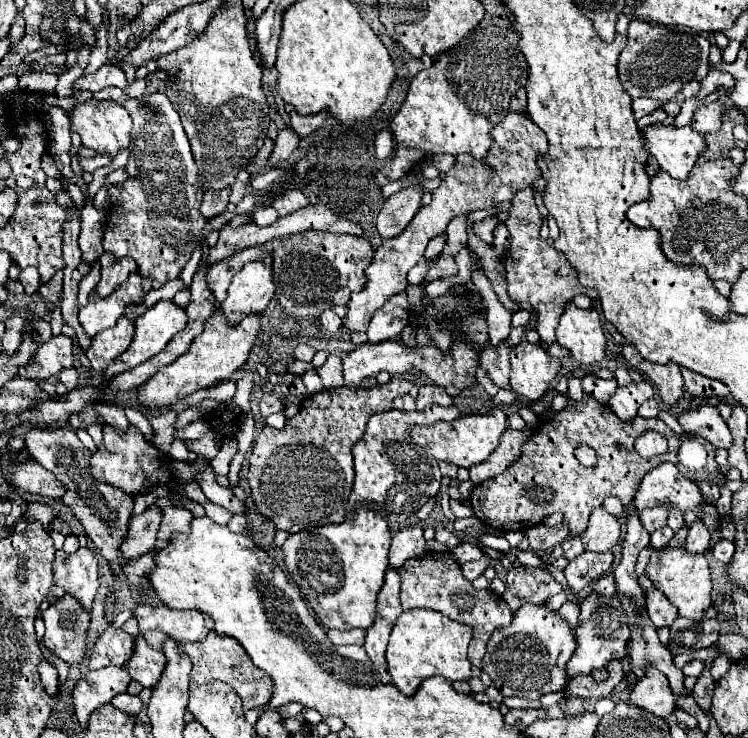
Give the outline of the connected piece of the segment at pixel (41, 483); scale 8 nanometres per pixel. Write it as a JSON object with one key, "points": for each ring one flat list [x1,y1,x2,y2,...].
{"points":[[28,459,28,463,20,463,20,467,8,467,8,483,12,483,12,487,16,489,48,499,60,499,66,491,64,485,34,459]]}

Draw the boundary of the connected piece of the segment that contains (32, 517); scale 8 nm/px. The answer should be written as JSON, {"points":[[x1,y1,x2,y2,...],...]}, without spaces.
{"points":[[28,503,28,509,24,513,26,521,40,521,42,525,54,523,54,509,50,505,42,505,42,503]]}

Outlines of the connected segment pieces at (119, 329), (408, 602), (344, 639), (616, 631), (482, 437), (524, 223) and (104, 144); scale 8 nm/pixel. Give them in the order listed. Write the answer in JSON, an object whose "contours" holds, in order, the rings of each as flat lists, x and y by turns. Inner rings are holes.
{"contours":[[[122,317,116,323,116,327,98,331,92,337,92,345,86,351,86,357,90,359,92,367,102,373,110,361,120,357,130,347,132,337,134,337,134,323,126,317]],[[426,553,424,557,408,559,402,567,394,567,400,575,400,601,402,609,414,609,414,607,424,607,424,609,434,609,444,613,446,617,466,623,474,629,474,639,468,649,468,659,474,667,482,665,482,657,486,653,486,643,490,635,506,627,512,621,512,611,508,603,494,595,492,591,478,591,472,587,472,581,468,581,462,571,458,561,448,553,448,555,432,555]],[[330,629,328,631,328,639,334,645,362,645,364,643,364,637,366,637,366,631,364,629,350,629,350,631]],[[590,593,582,599,580,605,580,627,576,629,578,647,568,661,568,677,574,675,590,675,592,669,604,669,614,659,624,659,628,655,628,639,630,631,626,625,626,615,620,605,620,599,614,597,600,597]],[[494,409,494,411,488,411,484,415,466,415,466,417,452,421,452,423,438,421,438,423,428,425,428,427,416,425,416,427,412,427,410,435,422,449,432,453,438,461,454,463,458,467,468,469,468,467,478,465,490,457,490,453,498,447,500,435,504,431,506,431,506,415,502,409]],[[526,187,524,191,518,191,518,195,512,199,512,207,504,223,512,237,510,251,506,255,506,285,508,285,508,295,516,303,528,301,538,311,536,331,544,343,554,343,556,323,560,319,562,305,566,305,574,295,580,293,588,295,588,289,580,285,576,269,570,267,568,259,540,237,542,215,536,207,534,193,536,193,534,187]],[[90,99,72,109,72,131,80,135,82,145,114,157,120,147,130,145,132,117,116,101]]]}

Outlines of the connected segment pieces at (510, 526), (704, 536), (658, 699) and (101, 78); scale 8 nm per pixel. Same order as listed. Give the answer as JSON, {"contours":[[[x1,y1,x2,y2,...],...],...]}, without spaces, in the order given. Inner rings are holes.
{"contours":[[[584,395,582,401,568,401,568,407,552,417,554,421,540,423,540,431,524,443,520,459,516,459,504,473,474,485,470,493,470,503,474,515,500,531,524,531,542,523,554,511,562,511,563,522,570,527,572,535,584,533,590,513,602,505,608,495,620,497,626,505,632,503,634,493,640,487,642,477,656,467,656,463,672,461,678,463,674,451,678,451,682,437,676,435,662,419,642,419,636,417,634,425,620,421,606,405],[644,431,658,431,668,441,668,453,644,459,634,451,634,441],[578,445,590,445,596,451,598,463,594,467,584,467,576,457,574,449]],[[696,519,690,527,688,527,688,537,686,537,686,549,690,553,706,553,710,543,710,531,704,527,704,523,700,519]],[[648,667,646,675,638,679,636,687,630,687,630,701,658,717,668,717,676,709,666,675,654,667]],[[106,63,98,71,78,77,76,83,74,83,74,89,94,93,94,91,100,91,104,87,120,87,120,89,124,89,126,85,128,83,126,83,124,71,120,67,116,67,116,65,112,65,112,63]]]}

